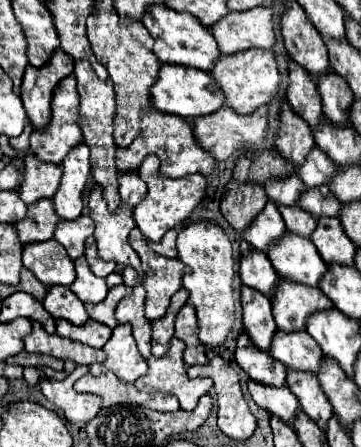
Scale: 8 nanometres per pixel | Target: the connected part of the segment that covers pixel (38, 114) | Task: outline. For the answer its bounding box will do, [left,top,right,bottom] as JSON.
[21,50,73,128]

